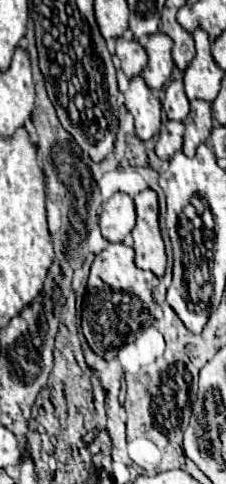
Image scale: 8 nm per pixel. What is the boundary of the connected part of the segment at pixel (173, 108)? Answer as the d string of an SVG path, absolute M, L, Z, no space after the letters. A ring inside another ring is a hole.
M181 80L169 82L163 98L163 110L167 112L169 120L185 120L185 116L189 114L189 100L185 96Z

